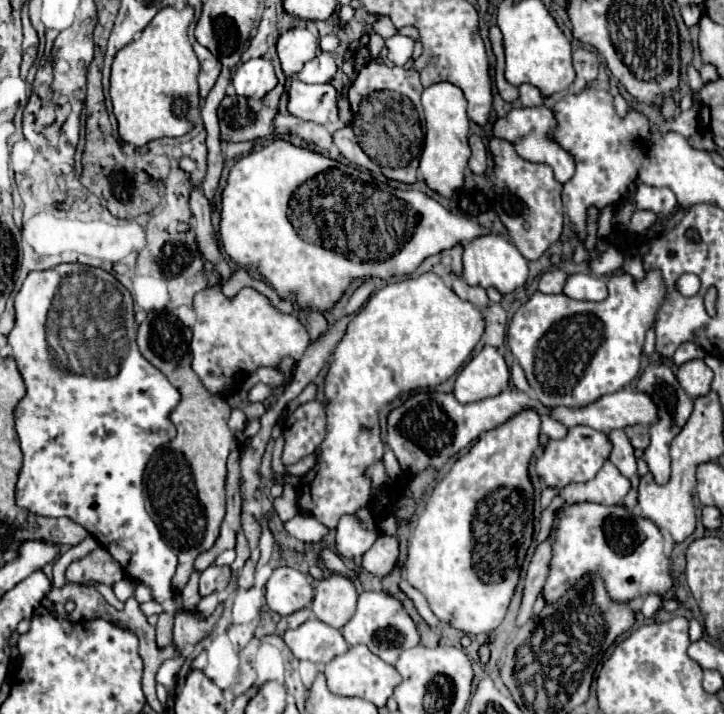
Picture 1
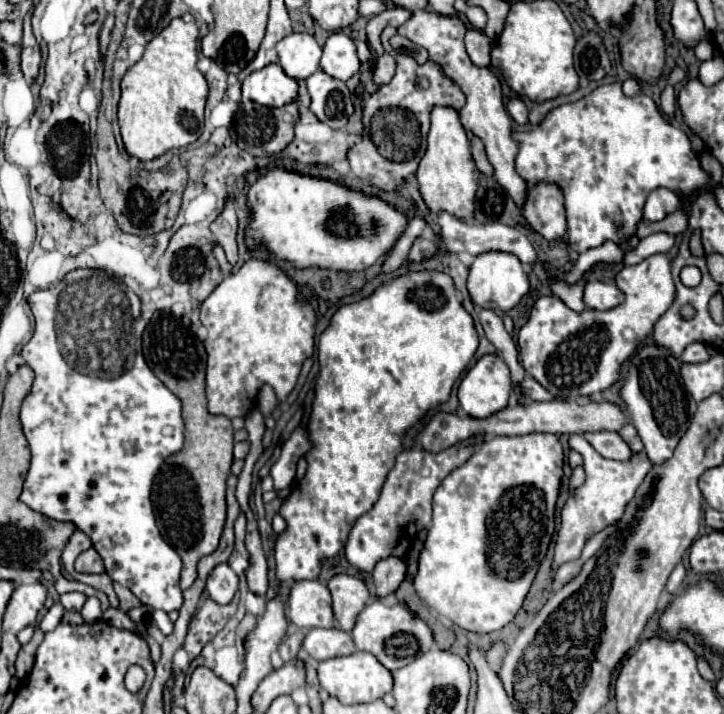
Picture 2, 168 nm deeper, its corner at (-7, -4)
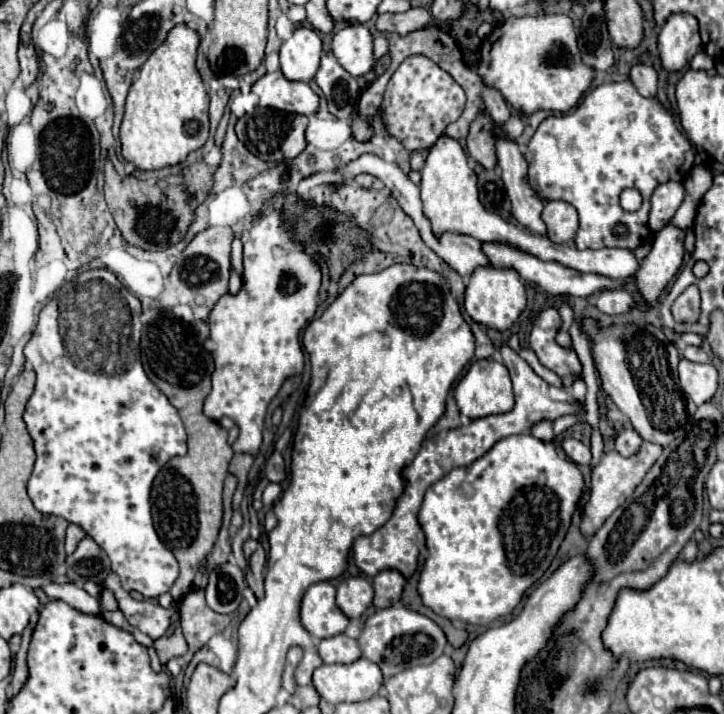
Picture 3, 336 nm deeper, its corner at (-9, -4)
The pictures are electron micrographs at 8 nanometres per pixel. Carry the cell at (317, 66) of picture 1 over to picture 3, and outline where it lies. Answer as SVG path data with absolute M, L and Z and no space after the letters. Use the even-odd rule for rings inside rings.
M351 24L333 36L331 52L351 76L367 74L375 64L373 36L363 24Z

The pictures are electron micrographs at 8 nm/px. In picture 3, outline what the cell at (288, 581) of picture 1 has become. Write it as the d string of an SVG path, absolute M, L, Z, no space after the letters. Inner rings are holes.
M317 582L305 592L301 622L305 630L319 640L345 632L349 618L335 604L335 588L329 582Z

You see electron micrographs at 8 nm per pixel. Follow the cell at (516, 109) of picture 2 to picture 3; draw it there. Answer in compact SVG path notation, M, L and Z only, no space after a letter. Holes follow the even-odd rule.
M487 110L479 112L479 118L475 118L469 126L467 136L467 152L485 168L495 168L497 154L495 154L495 142L497 138L509 138L515 140L523 132L523 122L517 114L509 118L503 126L495 124L493 118L487 114Z

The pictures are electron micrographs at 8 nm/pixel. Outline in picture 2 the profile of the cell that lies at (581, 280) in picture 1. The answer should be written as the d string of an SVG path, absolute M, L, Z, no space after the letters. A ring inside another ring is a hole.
M593 280L593 282L587 282L585 286L585 294L583 294L583 302L587 308L593 308L593 310L609 310L609 308L615 308L623 302L623 292L615 286L615 284L609 284L609 282L599 282L599 280Z

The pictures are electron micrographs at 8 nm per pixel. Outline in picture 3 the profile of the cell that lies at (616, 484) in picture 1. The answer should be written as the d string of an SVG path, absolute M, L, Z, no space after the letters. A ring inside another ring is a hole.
M643 442L639 452L629 456L629 458L619 456L615 450L603 454L601 462L591 472L591 496L589 496L589 502L585 506L583 522L581 522L581 532L583 534L587 534L587 536L595 534L599 530L599 526L603 526L603 522L633 494L633 490L639 486L639 482L643 480L647 470L655 464L655 460L659 458L661 452L663 452L663 446Z

